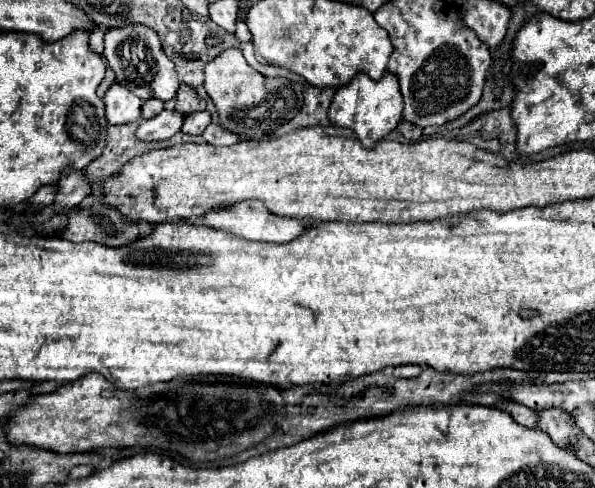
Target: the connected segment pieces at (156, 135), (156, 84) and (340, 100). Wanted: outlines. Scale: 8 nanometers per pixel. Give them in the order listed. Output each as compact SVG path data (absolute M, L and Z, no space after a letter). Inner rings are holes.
M164 110L162 114L142 120L136 130L136 138L144 142L160 142L172 138L178 130L182 128L182 114L180 112L168 112Z
M126 24L120 28L108 28L104 34L104 58L108 66L114 70L116 80L126 86L130 92L134 92L138 98L160 98L170 100L176 96L176 90L180 86L176 66L170 62L170 58L164 54L162 44L158 40L158 34L144 26L144 24Z
M358 72L348 84L336 90L328 110L328 118L332 120L334 126L346 126L354 130L358 140L370 148L400 124L402 108L404 100L400 94L400 82L396 74L386 72L380 80L372 80L370 76Z

